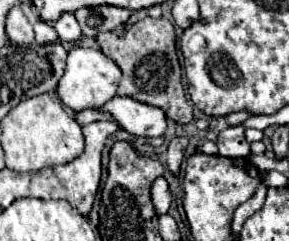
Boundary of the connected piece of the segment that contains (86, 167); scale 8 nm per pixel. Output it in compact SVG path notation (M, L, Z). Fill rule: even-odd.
M94 121L86 127L82 127L86 137L86 149L80 157L76 157L70 163L46 167L40 171L28 171L28 197L40 197L40 199L64 199L72 207L76 207L82 215L88 215L96 197L96 191L100 187L100 175L102 175L102 163L100 155L104 149L104 143L108 135L119 130L119 125L114 121Z

